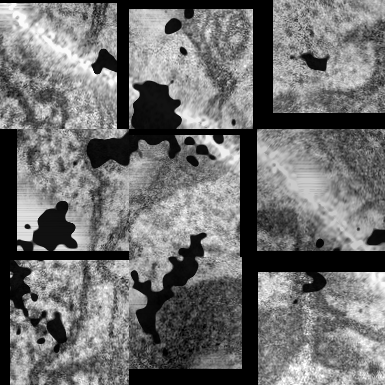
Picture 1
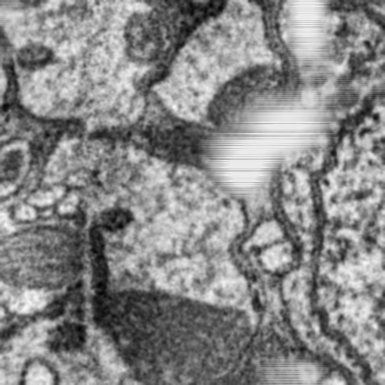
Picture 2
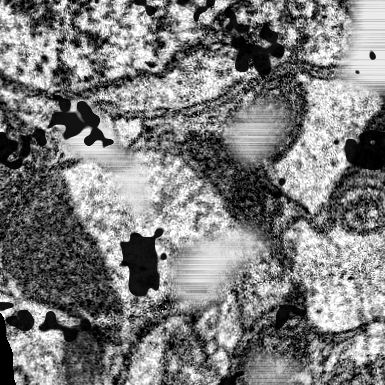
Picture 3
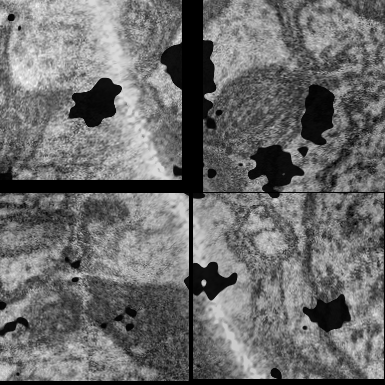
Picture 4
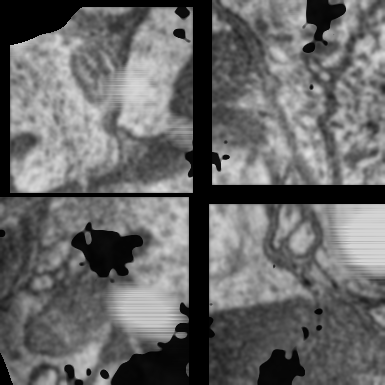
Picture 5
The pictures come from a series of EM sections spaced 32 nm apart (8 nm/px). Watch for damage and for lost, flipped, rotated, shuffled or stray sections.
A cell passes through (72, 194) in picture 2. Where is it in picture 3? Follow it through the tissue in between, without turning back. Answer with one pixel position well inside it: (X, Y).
(203, 327)

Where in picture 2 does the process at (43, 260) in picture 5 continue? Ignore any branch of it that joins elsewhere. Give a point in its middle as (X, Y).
(48, 197)

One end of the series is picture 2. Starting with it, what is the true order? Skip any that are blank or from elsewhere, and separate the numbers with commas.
2, 5, 1, 4, 3

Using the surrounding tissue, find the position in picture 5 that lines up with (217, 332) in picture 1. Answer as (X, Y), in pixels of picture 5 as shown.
(247, 354)

